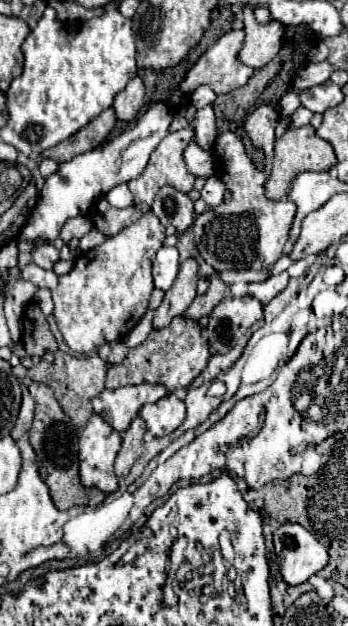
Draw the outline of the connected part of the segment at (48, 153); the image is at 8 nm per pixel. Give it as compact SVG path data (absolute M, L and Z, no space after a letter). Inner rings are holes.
M107 108L103 110L95 120L91 120L83 130L75 132L71 138L59 142L57 146L45 150L41 154L41 158L51 158L55 162L69 162L71 158L75 158L77 154L83 154L83 152L89 152L93 150L95 146L99 146L107 134L111 132L111 128L115 126L115 112L113 108Z

